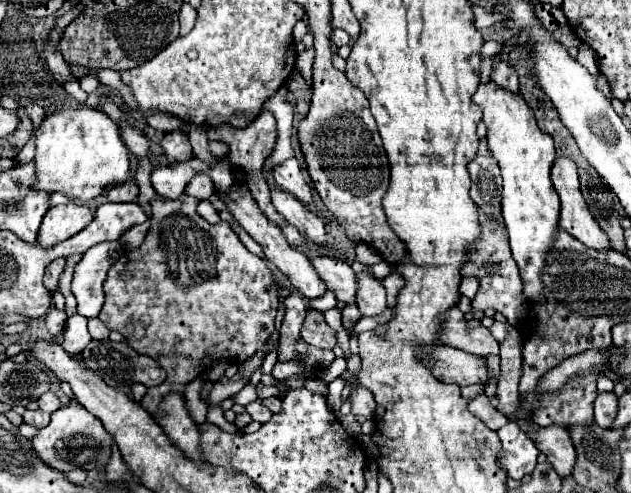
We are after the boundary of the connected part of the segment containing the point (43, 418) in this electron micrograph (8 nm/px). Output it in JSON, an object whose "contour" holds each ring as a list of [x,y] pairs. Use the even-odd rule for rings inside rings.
{"contour":[[[35,409],[35,411],[25,411],[23,413],[23,419],[27,421],[27,423],[31,423],[31,425],[35,425],[35,427],[45,427],[45,425],[49,425],[49,413],[45,413],[45,411],[41,411],[41,409]]]}

